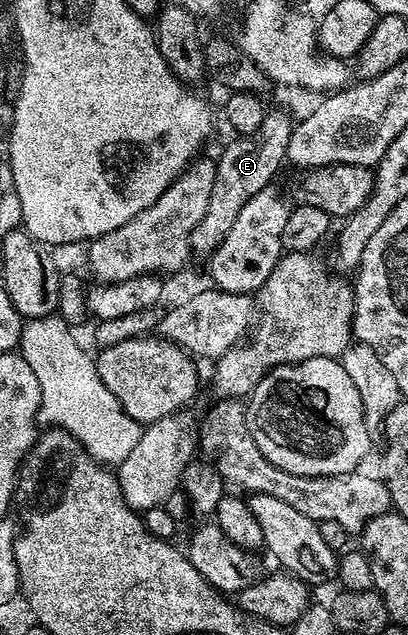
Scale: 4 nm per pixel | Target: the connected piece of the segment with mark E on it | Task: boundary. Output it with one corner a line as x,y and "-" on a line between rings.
275,109
267,111
264,115
260,129
256,133
247,136
236,136
236,141
231,141
223,149
223,154
215,161
216,182
213,183
212,198
209,199
209,207
201,218
196,229
192,231
191,251
192,254
210,255
229,235
233,228
233,222
237,219
241,207
257,195
257,191
268,188
271,181
279,173
279,168
287,161
287,148
293,128
293,120
287,113

